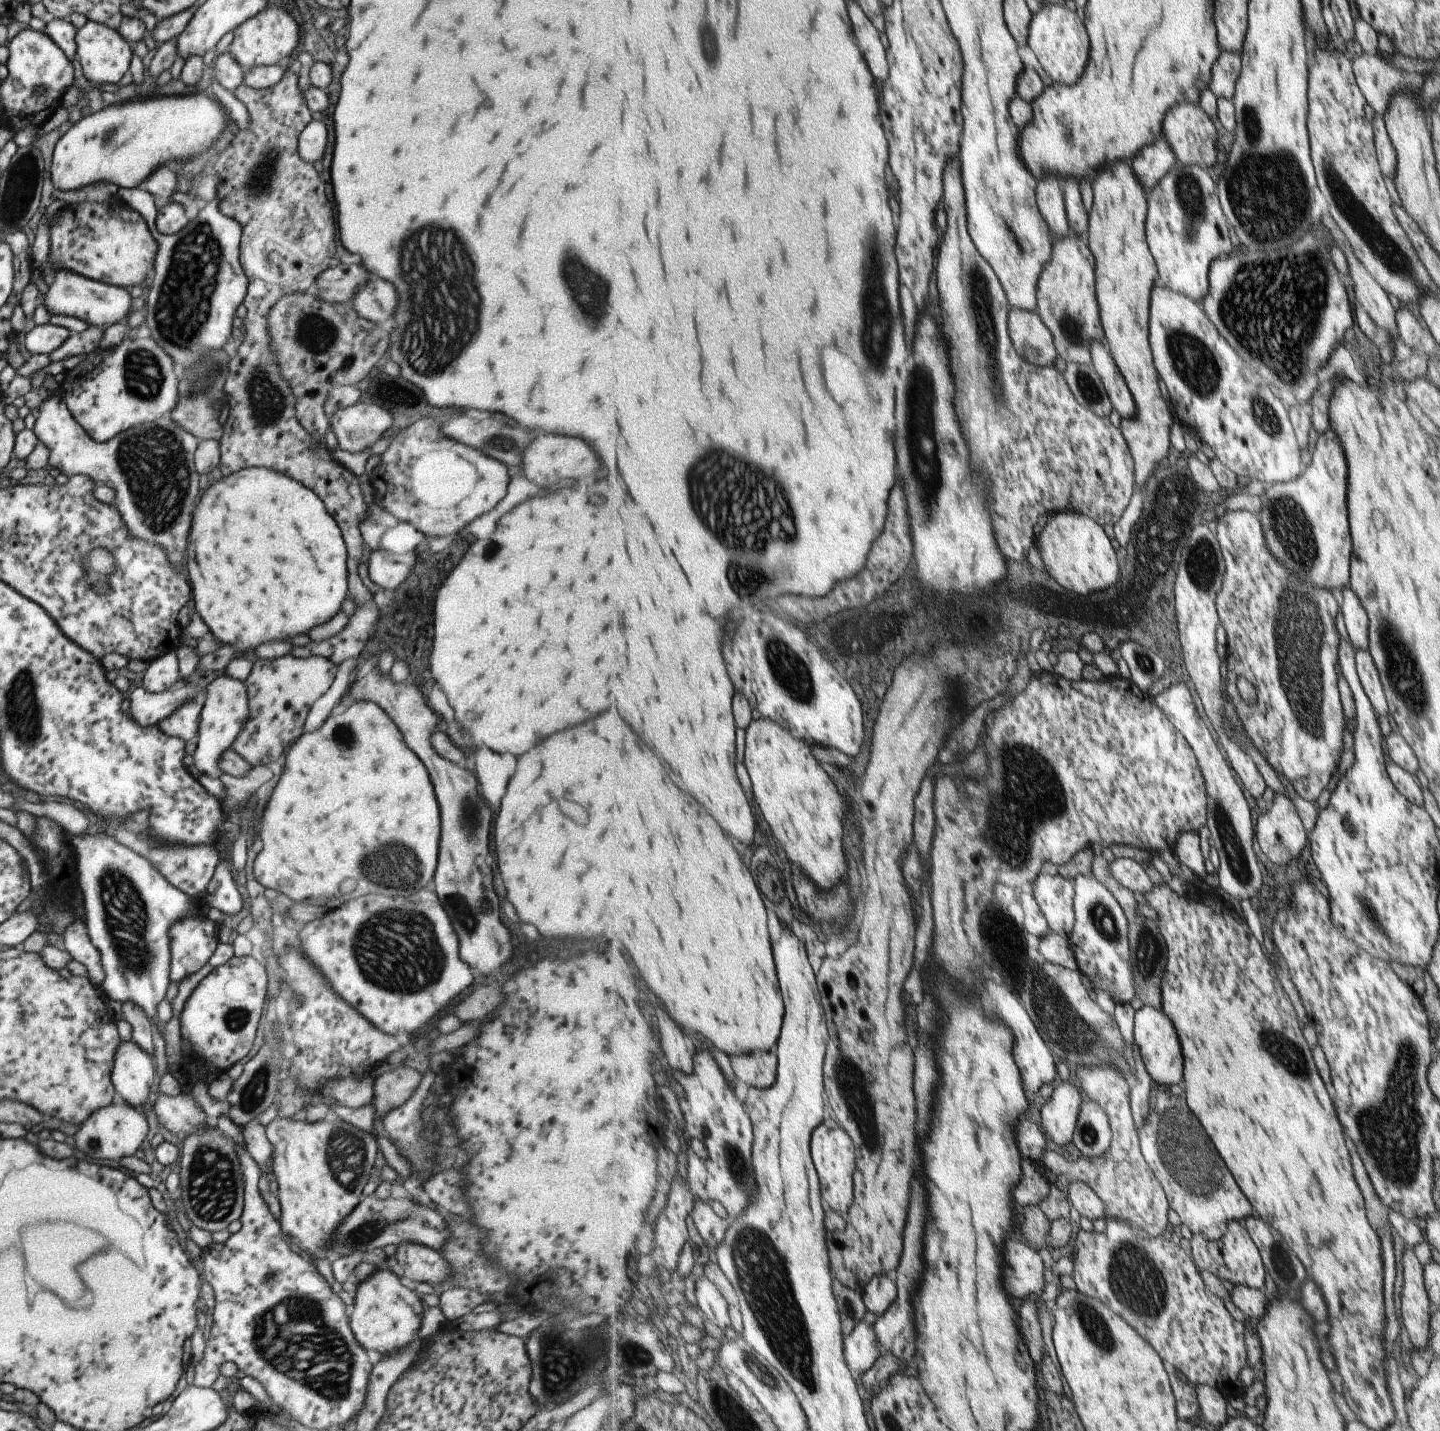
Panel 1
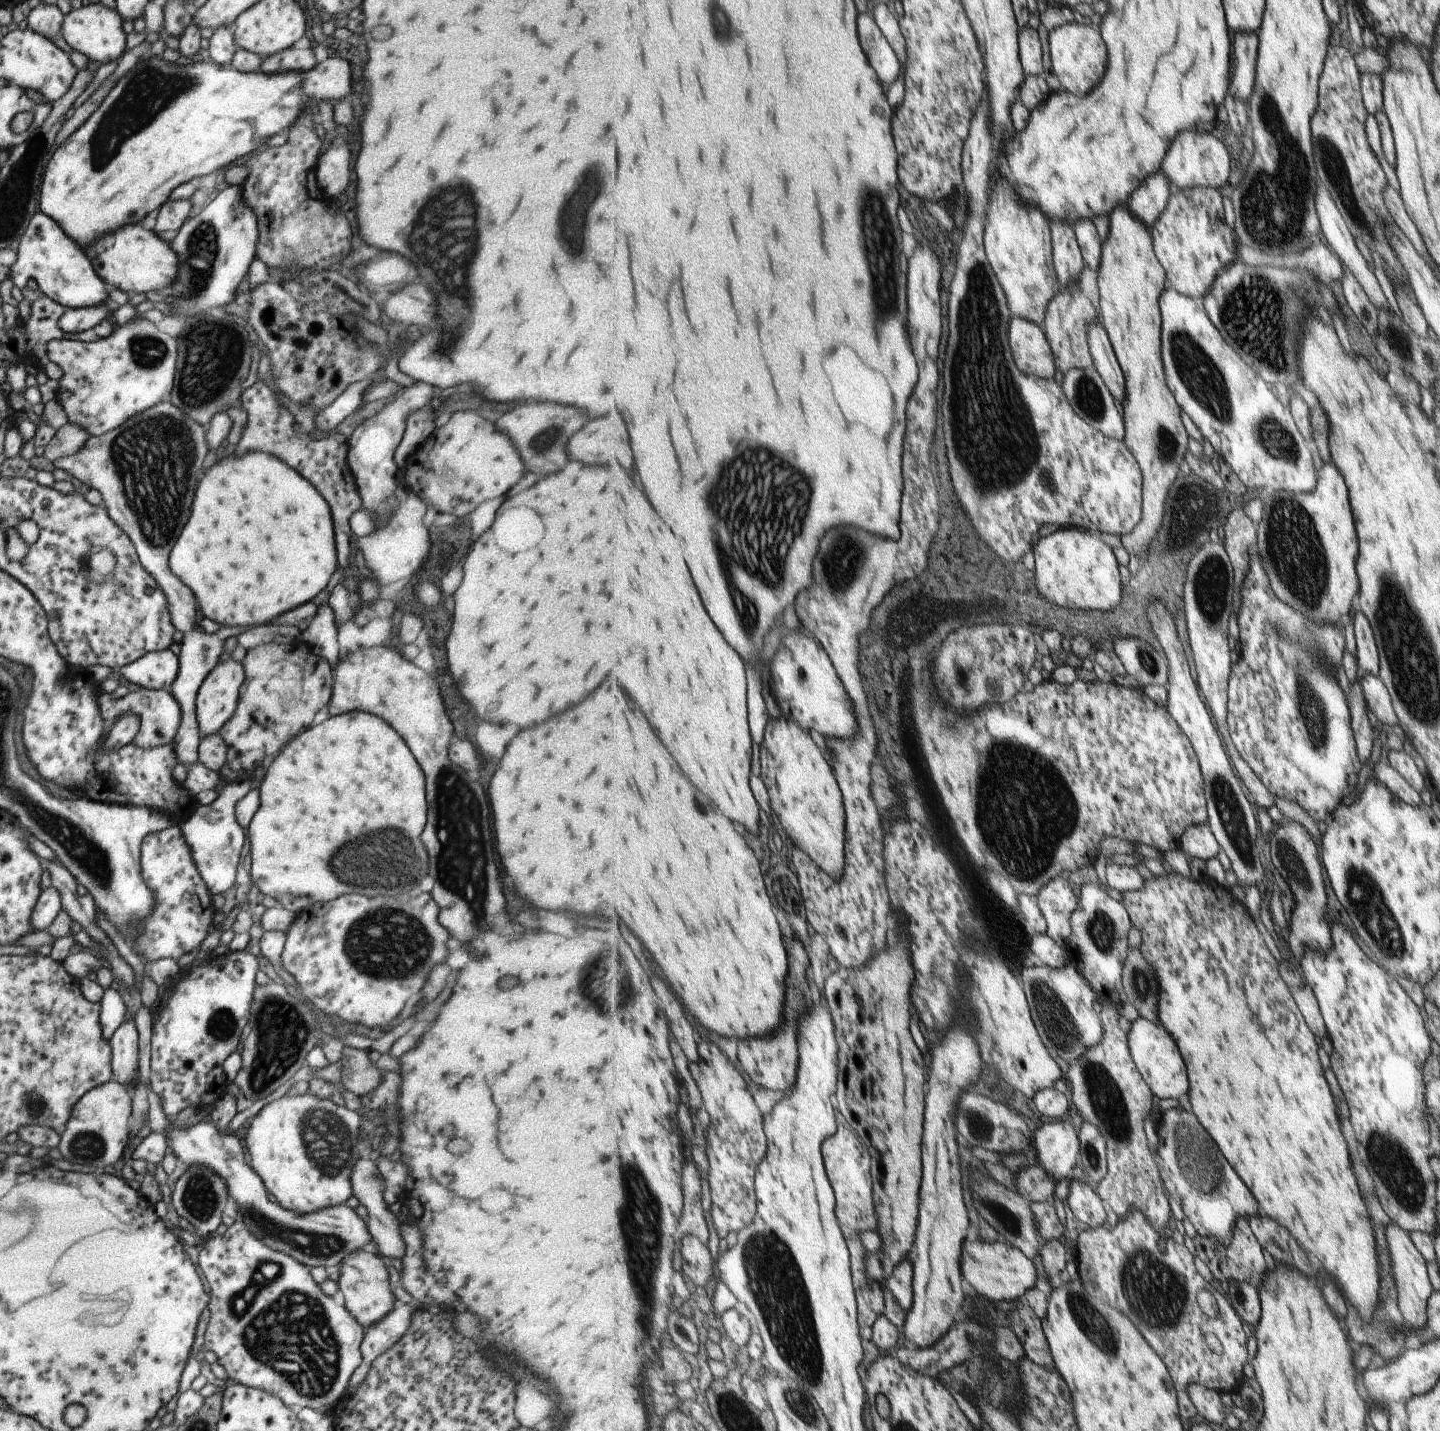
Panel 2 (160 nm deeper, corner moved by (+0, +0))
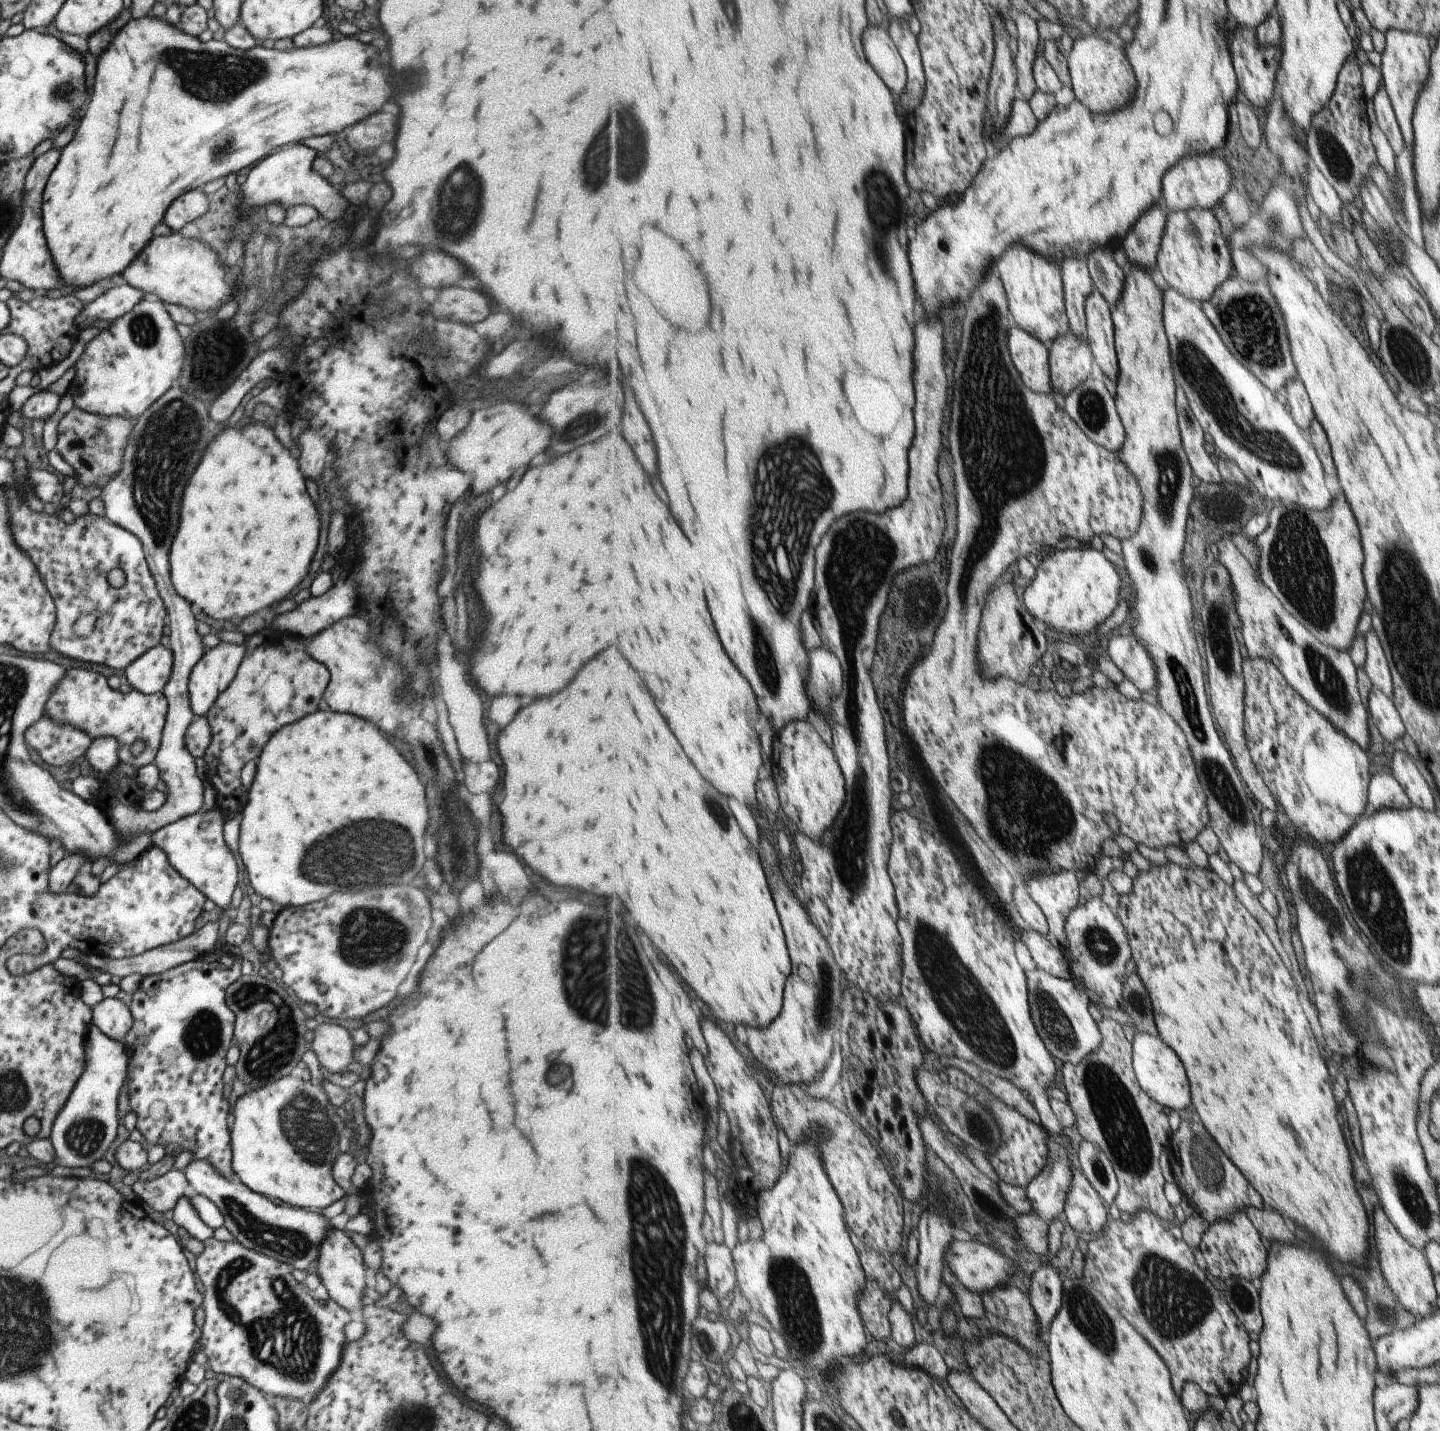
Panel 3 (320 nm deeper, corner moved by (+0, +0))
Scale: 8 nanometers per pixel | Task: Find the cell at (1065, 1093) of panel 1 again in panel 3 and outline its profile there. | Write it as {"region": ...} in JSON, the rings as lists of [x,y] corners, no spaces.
{"region":[[[1050,1132],[1049,1164],[1026,1188],[1033,1212],[1045,1222],[1065,1217],[1065,1203],[1072,1183],[1068,1144]]]}

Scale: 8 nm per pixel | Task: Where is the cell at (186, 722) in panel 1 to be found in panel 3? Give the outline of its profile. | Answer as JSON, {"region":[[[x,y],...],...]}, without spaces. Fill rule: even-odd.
{"region":[[[67,668],[64,677],[51,689],[45,700],[42,716],[49,717],[60,725],[76,727],[84,732],[88,740],[111,737],[116,740],[118,762],[135,766],[136,769],[154,762],[164,725],[167,703],[161,693],[144,695],[136,690],[121,693],[107,685],[106,678],[99,672],[85,668]],[[134,740],[143,740],[145,749],[137,757],[131,756],[129,746]]]}

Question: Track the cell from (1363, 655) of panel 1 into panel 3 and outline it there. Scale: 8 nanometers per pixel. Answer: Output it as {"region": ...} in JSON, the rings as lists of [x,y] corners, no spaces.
{"region":[[[1372,688],[1364,703],[1367,706],[1372,725],[1382,740],[1395,742],[1395,740],[1402,738],[1406,732],[1399,713],[1395,710],[1389,697],[1386,697],[1379,689]]]}

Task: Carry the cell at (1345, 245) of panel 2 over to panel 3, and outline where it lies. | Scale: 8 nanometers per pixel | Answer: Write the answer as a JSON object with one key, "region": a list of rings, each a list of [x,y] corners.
{"region":[[[1309,162],[1308,164],[1308,181],[1309,192],[1317,208],[1330,221],[1339,223],[1339,209],[1342,202],[1313,162]]]}

